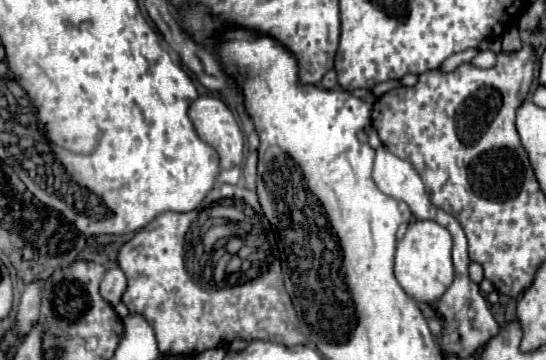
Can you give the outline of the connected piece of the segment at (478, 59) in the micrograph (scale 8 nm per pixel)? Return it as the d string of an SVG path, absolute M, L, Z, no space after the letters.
M482 51L470 63L476 65L476 67L480 67L480 69L490 69L492 65L496 65L496 53L494 51Z

